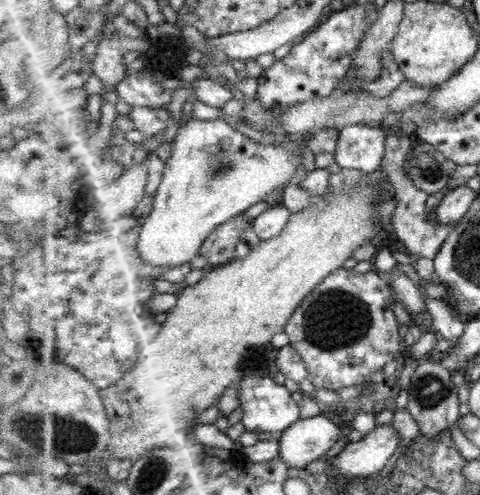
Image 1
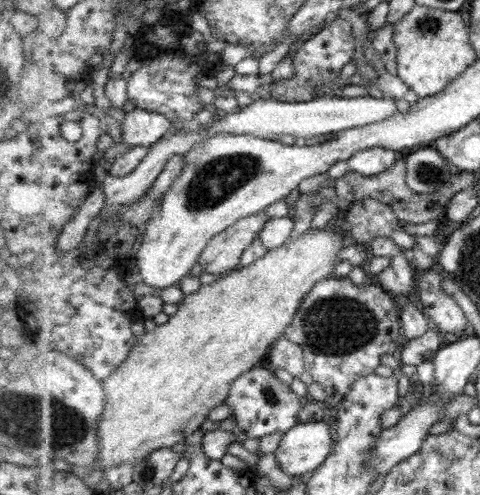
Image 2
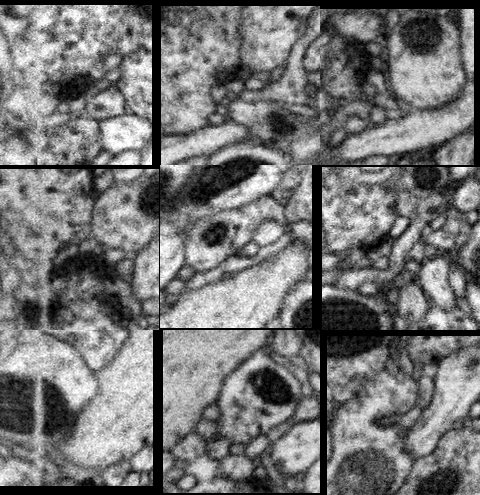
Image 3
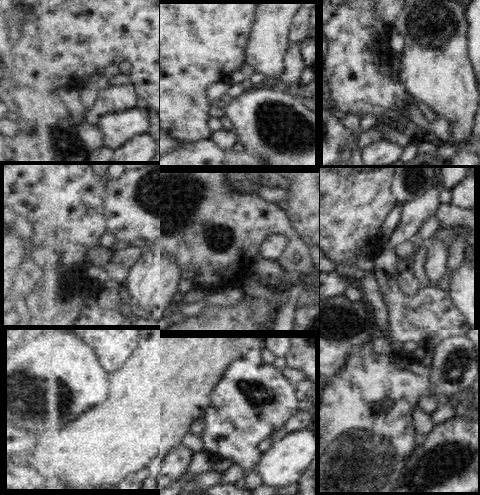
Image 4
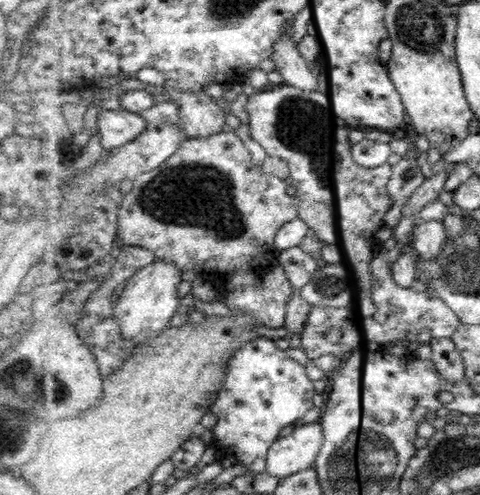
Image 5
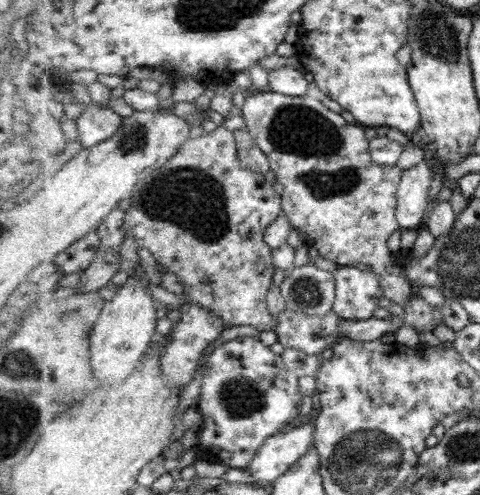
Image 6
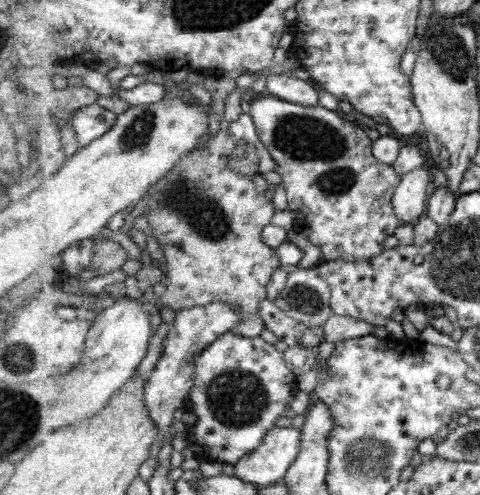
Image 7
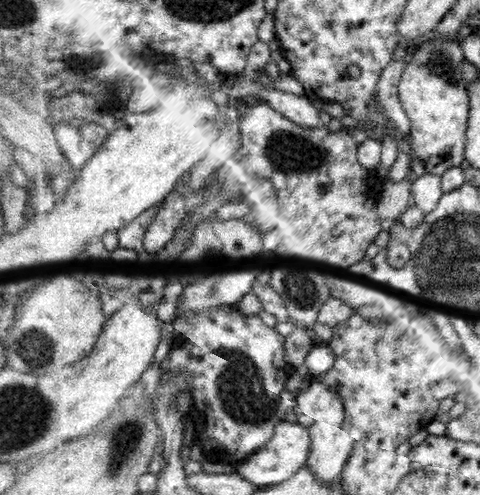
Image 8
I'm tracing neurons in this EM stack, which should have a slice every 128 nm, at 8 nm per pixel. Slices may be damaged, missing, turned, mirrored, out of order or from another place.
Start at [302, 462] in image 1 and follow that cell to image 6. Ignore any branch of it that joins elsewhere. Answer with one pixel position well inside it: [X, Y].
[283, 451]

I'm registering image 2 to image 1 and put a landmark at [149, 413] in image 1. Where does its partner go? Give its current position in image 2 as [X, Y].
[146, 407]

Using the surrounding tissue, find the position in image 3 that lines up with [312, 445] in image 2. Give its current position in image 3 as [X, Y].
[314, 442]

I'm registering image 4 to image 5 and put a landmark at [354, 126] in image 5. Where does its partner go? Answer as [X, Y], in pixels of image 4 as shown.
[369, 125]

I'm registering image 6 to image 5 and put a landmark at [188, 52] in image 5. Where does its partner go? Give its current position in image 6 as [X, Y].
[176, 53]

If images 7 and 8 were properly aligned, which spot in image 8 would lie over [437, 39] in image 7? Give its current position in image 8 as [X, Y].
[422, 43]

